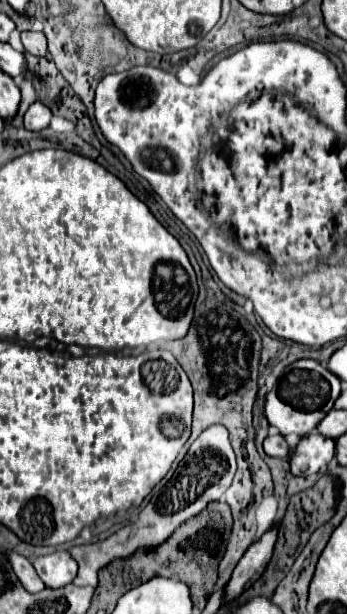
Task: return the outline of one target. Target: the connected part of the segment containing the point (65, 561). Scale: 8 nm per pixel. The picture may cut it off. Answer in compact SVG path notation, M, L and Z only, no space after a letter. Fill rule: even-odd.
M55 551L51 555L37 557L33 559L33 567L47 589L65 587L73 583L77 575L77 561L69 555L69 551Z

